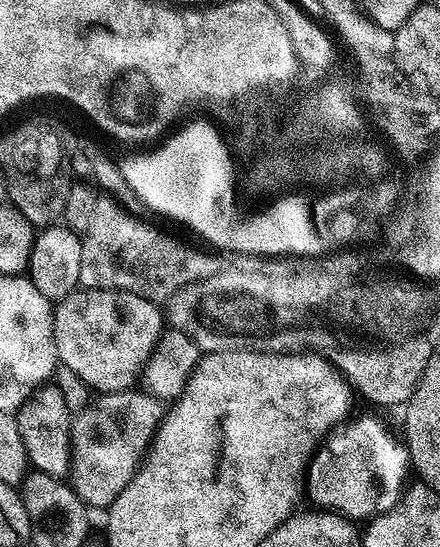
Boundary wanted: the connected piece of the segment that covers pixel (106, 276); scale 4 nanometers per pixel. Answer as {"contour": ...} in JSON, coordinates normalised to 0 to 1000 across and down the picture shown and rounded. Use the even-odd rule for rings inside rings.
{"contour":[[[230,369],[205,411],[186,424],[186,484],[177,492],[182,525],[202,532],[284,532],[364,558],[416,525],[430,525],[500,497],[502,475],[434,452],[398,428],[343,420],[275,391],[273,371]]]}

